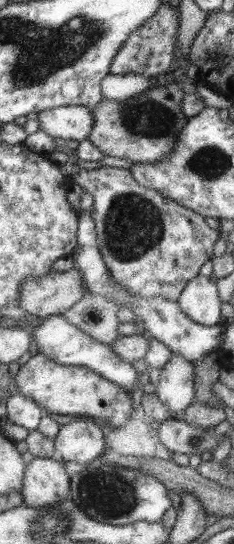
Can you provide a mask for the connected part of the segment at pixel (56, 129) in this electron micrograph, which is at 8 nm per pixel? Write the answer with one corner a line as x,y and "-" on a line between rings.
64,106
46,109
37,114
38,130
51,138
82,142
92,129
92,114
88,107

